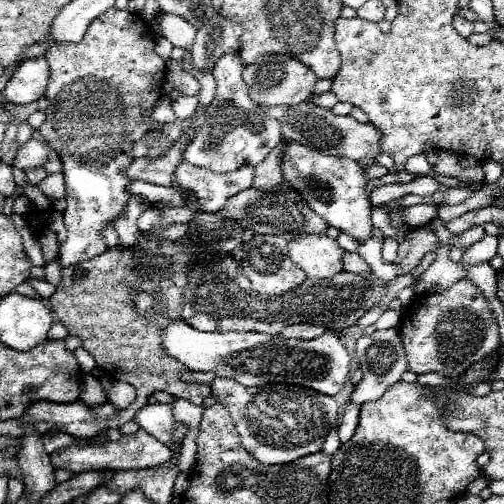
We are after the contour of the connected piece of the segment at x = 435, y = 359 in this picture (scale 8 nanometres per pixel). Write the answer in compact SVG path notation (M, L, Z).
M458 280L448 290L426 294L422 300L418 294L402 312L400 334L412 372L436 372L444 378L458 378L500 346L494 312L480 288L470 280Z

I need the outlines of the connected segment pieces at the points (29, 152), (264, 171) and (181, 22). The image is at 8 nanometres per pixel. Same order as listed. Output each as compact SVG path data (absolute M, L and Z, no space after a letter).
M30 138L20 152L16 152L16 158L12 162L14 168L30 170L30 168L42 168L44 162L50 158L50 148L40 138Z
M282 140L270 154L268 158L258 164L254 170L254 188L260 188L260 190L272 190L276 188L280 182L282 182L282 156L284 156L284 148L286 148L286 140Z
M164 14L160 20L160 30L162 30L162 36L168 38L174 46L184 48L184 50L192 48L196 28L190 22L186 22L184 18L180 18L176 14Z

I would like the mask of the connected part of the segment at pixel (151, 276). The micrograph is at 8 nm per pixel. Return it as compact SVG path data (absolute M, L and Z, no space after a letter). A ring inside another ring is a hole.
M202 212L198 228L200 232L188 232L174 244L140 234L134 248L110 248L98 258L70 266L62 270L62 282L56 286L54 296L48 298L50 312L56 314L56 318L68 328L72 336L78 336L84 342L84 350L94 356L98 368L102 368L112 380L124 380L132 384L138 392L132 406L108 420L105 430L94 438L96 444L106 444L110 429L119 429L132 420L154 390L164 390L196 406L200 406L202 400L210 396L210 386L188 384L180 380L180 374L188 372L188 368L164 354L160 348L162 330L146 318L138 316L136 306L132 306L132 294L148 290L162 296L158 304L160 312L172 314L172 318L180 318L184 286L188 284L188 272L194 266L192 262L198 258L198 254L208 250L212 254L232 254L242 244L244 230L236 222L224 220L218 212Z

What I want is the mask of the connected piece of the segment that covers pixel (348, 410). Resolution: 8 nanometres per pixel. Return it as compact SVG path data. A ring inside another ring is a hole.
M348 400L346 408L344 408L344 414L342 414L340 428L338 428L340 442L348 442L348 438L354 436L354 430L358 426L358 414L360 414L360 406L356 406L352 400Z

